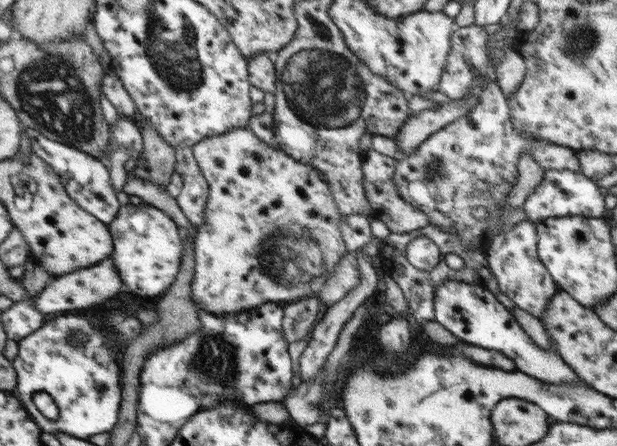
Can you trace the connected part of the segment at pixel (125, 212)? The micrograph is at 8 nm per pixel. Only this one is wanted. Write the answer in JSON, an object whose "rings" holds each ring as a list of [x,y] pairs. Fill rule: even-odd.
{"rings":[[[129,203],[121,206],[108,227],[114,245],[114,257],[111,258],[120,273],[124,291],[137,300],[138,297],[159,298],[176,279],[184,254],[179,229],[172,217],[150,204]]]}

